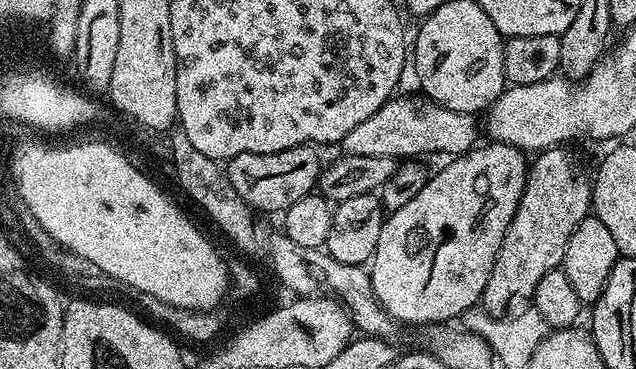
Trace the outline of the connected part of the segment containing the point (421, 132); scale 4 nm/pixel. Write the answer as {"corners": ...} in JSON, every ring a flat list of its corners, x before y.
{"corners":[[391,97,384,106,376,109,368,121,360,121,348,137,344,137,340,144,341,150,346,155,359,155,360,157,392,157,396,161,405,160,407,157,422,157,418,155,446,155,453,157,456,155,465,155,479,142,478,131,480,135,480,123,474,115,468,113,456,113,452,109,444,109,439,103,432,103,425,98,418,99,398,99]]}

